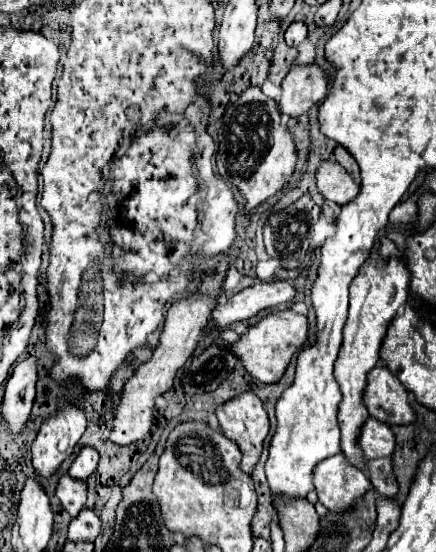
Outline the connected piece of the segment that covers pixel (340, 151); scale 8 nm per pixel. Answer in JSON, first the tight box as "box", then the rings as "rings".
{"box":[334,146,360,182],"rings":[[[336,146],[336,148],[334,148],[334,160],[336,160],[338,164],[342,164],[342,166],[346,168],[346,172],[348,172],[356,182],[360,182],[360,172],[358,172],[360,168],[358,168],[354,156],[352,156],[344,146]]]}

